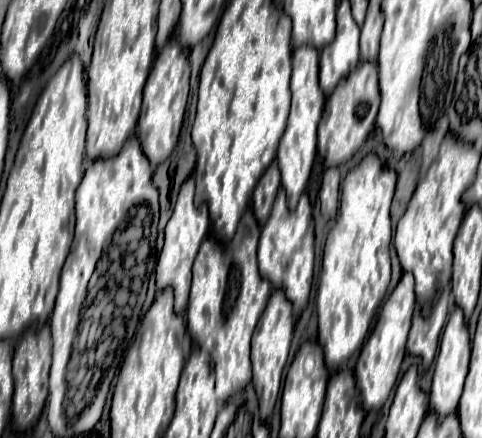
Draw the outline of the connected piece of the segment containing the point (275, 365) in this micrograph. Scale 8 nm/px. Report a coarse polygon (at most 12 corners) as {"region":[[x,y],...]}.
{"region":[[275,288],[251,338],[253,386],[269,420],[293,336]]}

